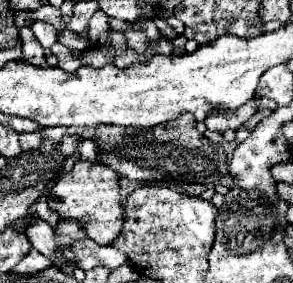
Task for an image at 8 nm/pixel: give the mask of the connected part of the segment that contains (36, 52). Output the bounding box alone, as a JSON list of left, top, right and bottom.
[20,28,46,66]

